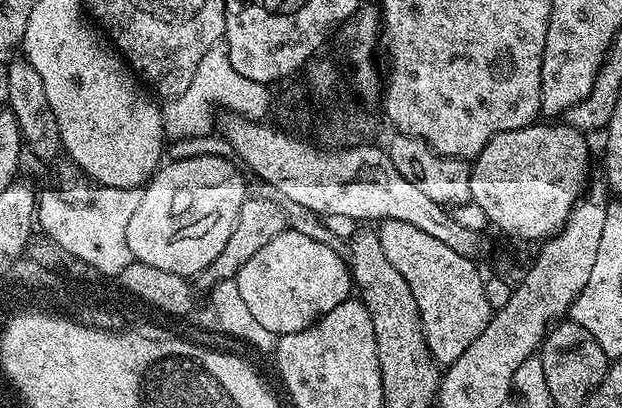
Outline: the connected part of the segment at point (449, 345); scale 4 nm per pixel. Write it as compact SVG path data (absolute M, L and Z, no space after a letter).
M384 220L377 225L376 231L388 262L400 270L404 282L408 282L412 290L412 298L416 298L428 350L439 365L456 362L456 358L480 338L492 315L485 296L484 276L474 265L477 263L469 256L456 254L456 250L448 250L444 242L436 242L432 234L424 234L424 230L408 226L408 222Z

